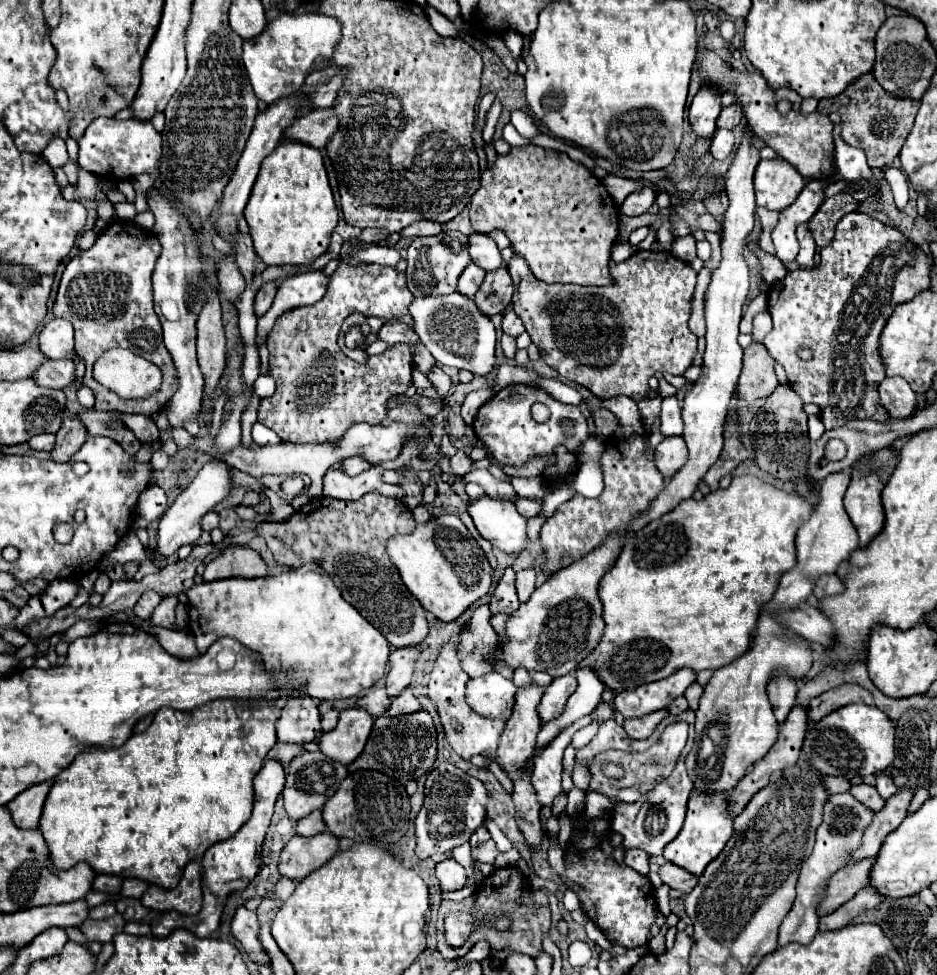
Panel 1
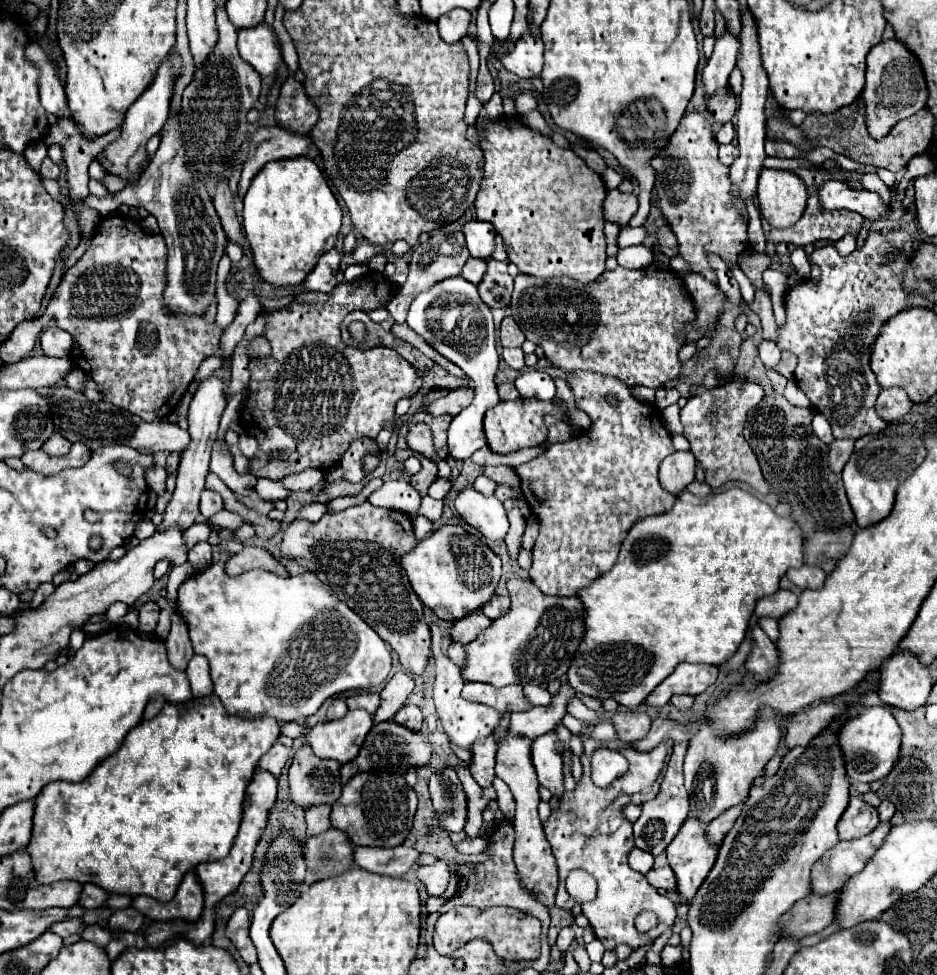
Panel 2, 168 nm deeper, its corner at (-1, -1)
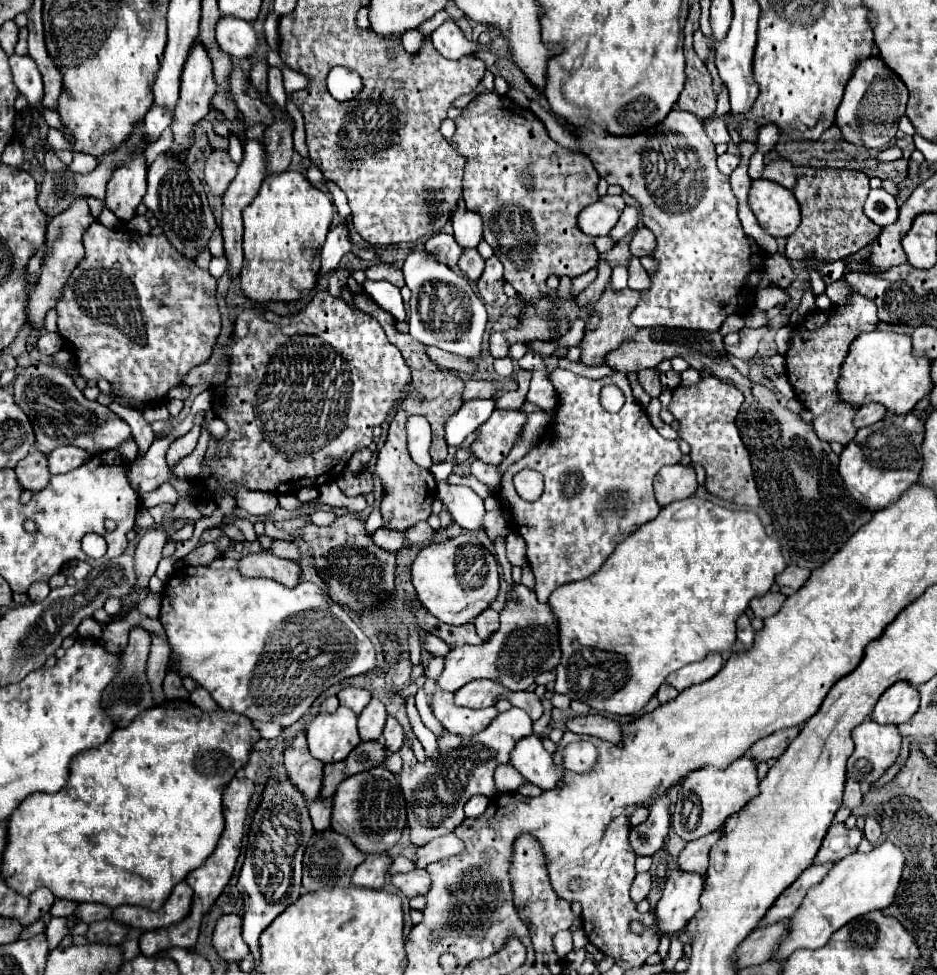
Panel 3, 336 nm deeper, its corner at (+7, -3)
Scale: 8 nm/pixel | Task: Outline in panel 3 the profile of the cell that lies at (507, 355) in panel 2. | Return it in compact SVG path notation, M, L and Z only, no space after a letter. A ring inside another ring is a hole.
M509 355L501 357L501 359L495 359L495 371L501 377L511 377L511 373L513 373L513 359Z

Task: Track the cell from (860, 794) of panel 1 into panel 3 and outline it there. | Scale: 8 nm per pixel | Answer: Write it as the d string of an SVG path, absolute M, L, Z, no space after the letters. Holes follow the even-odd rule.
M833 823L823 839L823 845L815 857L815 863L837 863L845 855L857 851L857 845L861 843L863 833L859 827L847 827L845 823Z

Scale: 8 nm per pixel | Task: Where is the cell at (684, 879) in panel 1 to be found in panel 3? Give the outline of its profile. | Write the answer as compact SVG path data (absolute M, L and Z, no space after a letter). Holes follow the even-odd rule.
M637 873L635 881L633 881L633 887L631 887L631 899L635 903L643 901L649 895L651 887L653 887L653 875L651 873Z

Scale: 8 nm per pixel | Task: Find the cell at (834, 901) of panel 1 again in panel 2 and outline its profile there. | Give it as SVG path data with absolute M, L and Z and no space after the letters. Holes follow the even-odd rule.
M837 893L817 897L807 895L799 905L791 907L791 913L783 917L783 937L791 933L793 937L805 937L823 931L827 925L831 925L835 917L837 907Z

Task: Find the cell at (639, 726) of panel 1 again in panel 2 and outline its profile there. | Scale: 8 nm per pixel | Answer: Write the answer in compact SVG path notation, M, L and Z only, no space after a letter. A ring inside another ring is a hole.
M617 711L611 717L611 723L617 729L617 737L623 743L635 743L641 741L649 729L651 729L651 717L641 711Z

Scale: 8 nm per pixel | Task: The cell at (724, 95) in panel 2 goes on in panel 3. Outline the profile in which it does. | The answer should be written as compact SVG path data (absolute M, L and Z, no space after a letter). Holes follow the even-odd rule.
M699 3L689 9L689 17L685 23L685 59L687 59L687 81L685 89L679 95L679 109L697 115L699 119L713 119L717 95L713 91L713 79L703 61L697 57L693 49L693 31L699 29Z

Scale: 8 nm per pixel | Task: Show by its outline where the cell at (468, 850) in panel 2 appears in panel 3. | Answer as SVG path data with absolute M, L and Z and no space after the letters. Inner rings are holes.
M443 835L443 837L435 837L431 843L423 845L417 849L417 867L427 867L429 863L459 855L461 851L465 851L465 843L455 835Z

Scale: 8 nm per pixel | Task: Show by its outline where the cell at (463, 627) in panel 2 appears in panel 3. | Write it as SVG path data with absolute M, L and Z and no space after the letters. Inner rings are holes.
M427 635L427 637L425 637L425 649L427 649L431 655L441 655L441 657L445 657L451 647L449 647L443 639L439 639L437 635Z

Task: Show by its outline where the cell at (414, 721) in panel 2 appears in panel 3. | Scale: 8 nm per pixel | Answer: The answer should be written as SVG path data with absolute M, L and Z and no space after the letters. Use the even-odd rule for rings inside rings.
M387 717L385 729L383 729L383 739L385 739L385 747L395 753L403 747L403 739L405 739L405 731L401 727L401 723L395 717Z

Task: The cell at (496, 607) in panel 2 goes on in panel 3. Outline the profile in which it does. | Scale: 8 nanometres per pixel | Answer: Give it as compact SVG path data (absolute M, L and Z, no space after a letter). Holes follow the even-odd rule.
M485 609L481 615L475 617L475 629L477 629L477 635L481 639L487 639L487 635L491 635L491 631L495 631L499 627L499 613L495 609Z

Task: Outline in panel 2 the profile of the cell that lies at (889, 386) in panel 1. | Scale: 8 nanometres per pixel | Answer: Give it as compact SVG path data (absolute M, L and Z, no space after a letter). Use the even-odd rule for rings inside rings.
M901 387L883 389L883 391L879 393L877 403L875 403L875 411L877 411L879 417L885 419L887 423L899 421L903 415L909 413L911 407L913 407L913 403L909 401L907 393L905 393Z

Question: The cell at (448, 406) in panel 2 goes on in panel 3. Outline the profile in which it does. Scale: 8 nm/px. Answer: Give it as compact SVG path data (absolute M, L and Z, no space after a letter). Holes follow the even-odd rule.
M467 381L463 391L463 401L471 399L493 399L495 397L495 385L491 381Z

